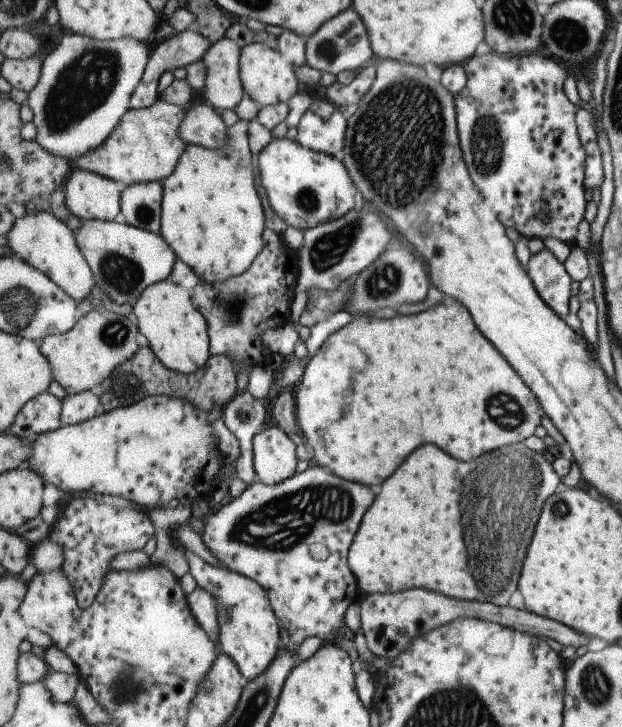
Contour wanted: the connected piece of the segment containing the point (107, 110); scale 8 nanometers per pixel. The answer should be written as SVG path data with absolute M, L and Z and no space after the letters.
M75 32L63 36L60 43L43 58L42 74L37 86L28 93L28 106L33 112L33 122L39 129L39 144L49 152L62 156L74 166L77 157L96 151L110 138L126 112L134 90L142 82L153 51L153 44L135 37L101 40Z

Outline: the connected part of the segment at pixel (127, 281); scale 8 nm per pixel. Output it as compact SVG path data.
M122 219L107 220L107 222L105 220L89 220L82 222L76 236L87 262L93 268L93 272L96 272L97 286L119 305L128 303L134 306L139 302L139 298L143 296L147 288L153 286L153 284L163 282L165 278L169 278L175 272L177 254L165 241L161 233L156 234L155 232L146 231L138 228L137 225L126 223Z

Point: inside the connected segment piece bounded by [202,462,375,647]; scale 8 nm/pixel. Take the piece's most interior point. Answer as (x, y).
(294, 537)

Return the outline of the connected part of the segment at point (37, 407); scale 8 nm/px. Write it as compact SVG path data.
M49 392L44 393L19 412L10 431L25 443L31 444L37 436L62 428L62 410L63 399Z

